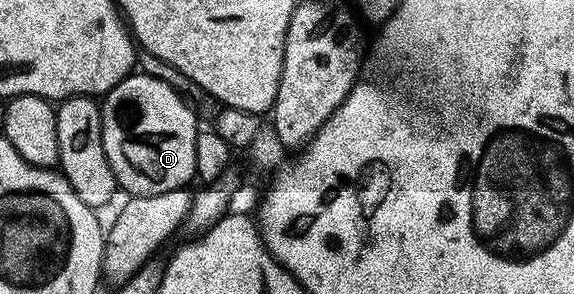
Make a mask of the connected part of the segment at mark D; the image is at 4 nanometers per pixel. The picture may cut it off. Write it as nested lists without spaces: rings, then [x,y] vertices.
[[[132,72],[101,102],[103,148],[115,178],[128,195],[165,194],[195,178],[195,114],[167,82]]]

